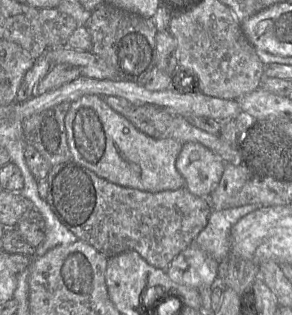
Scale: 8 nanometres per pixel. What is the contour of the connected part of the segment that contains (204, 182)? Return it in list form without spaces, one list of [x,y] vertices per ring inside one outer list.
[[[196,142],[182,144],[176,169],[185,180],[185,187],[195,196],[208,198],[218,185],[225,162],[207,147]]]

